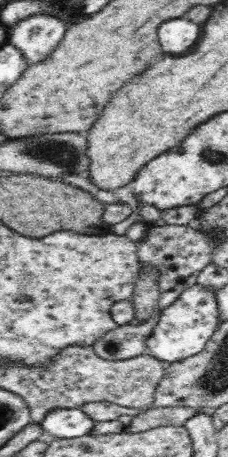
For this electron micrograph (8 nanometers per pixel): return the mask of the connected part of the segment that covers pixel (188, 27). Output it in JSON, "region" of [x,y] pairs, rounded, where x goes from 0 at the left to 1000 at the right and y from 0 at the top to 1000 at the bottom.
{"region":[[[811,35],[737,42],[702,61],[702,96],[724,118],[776,123],[833,114],[882,77],[877,55],[846,50]]]}

